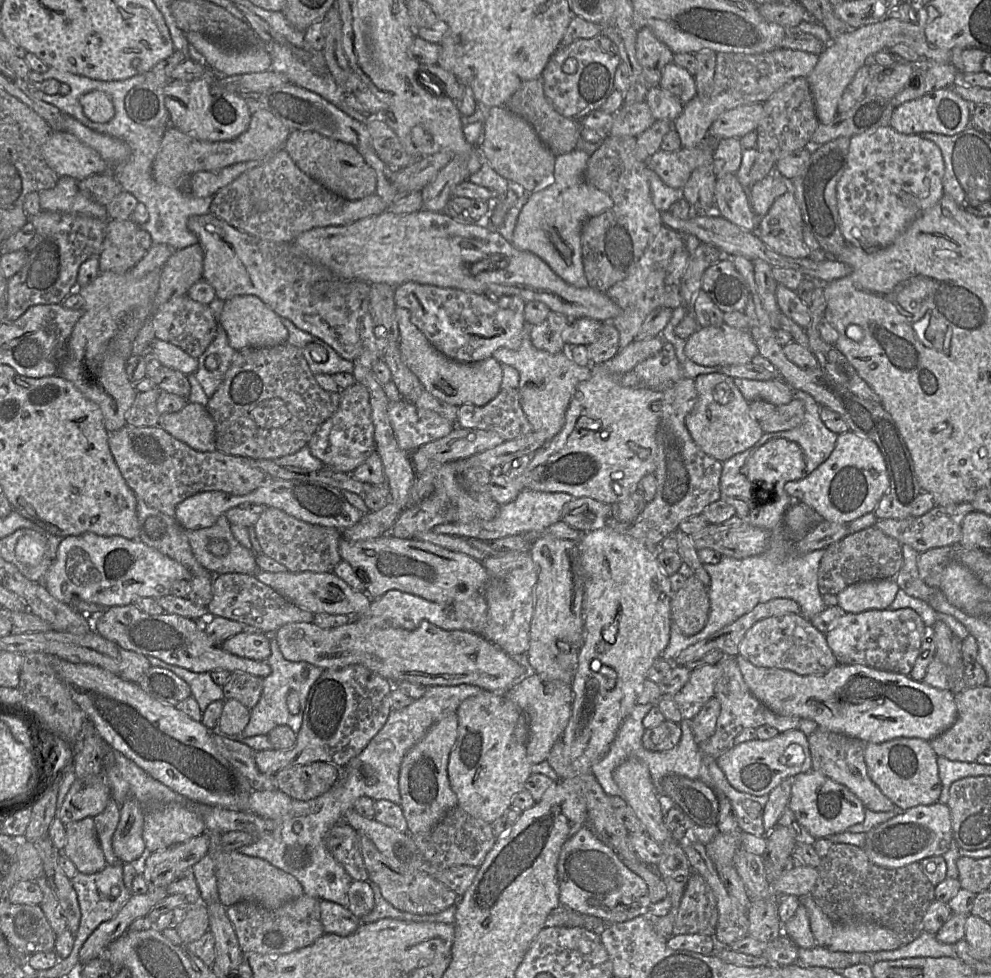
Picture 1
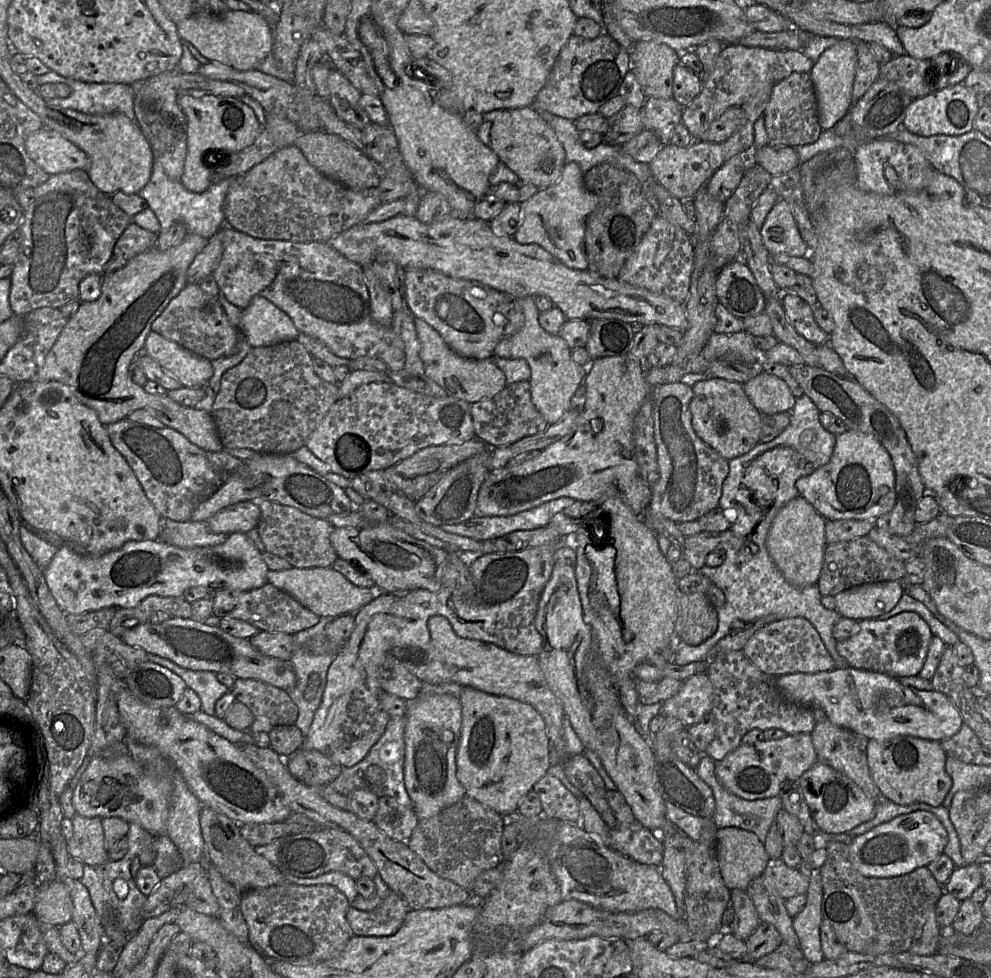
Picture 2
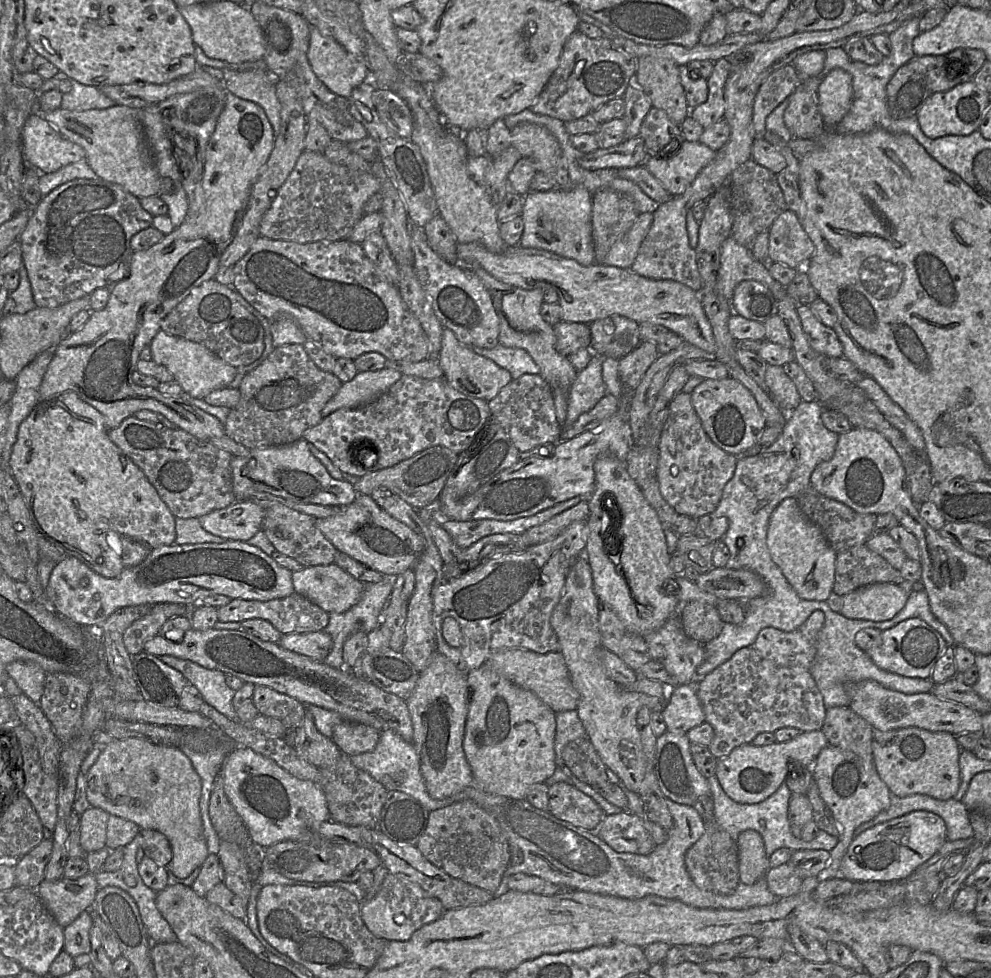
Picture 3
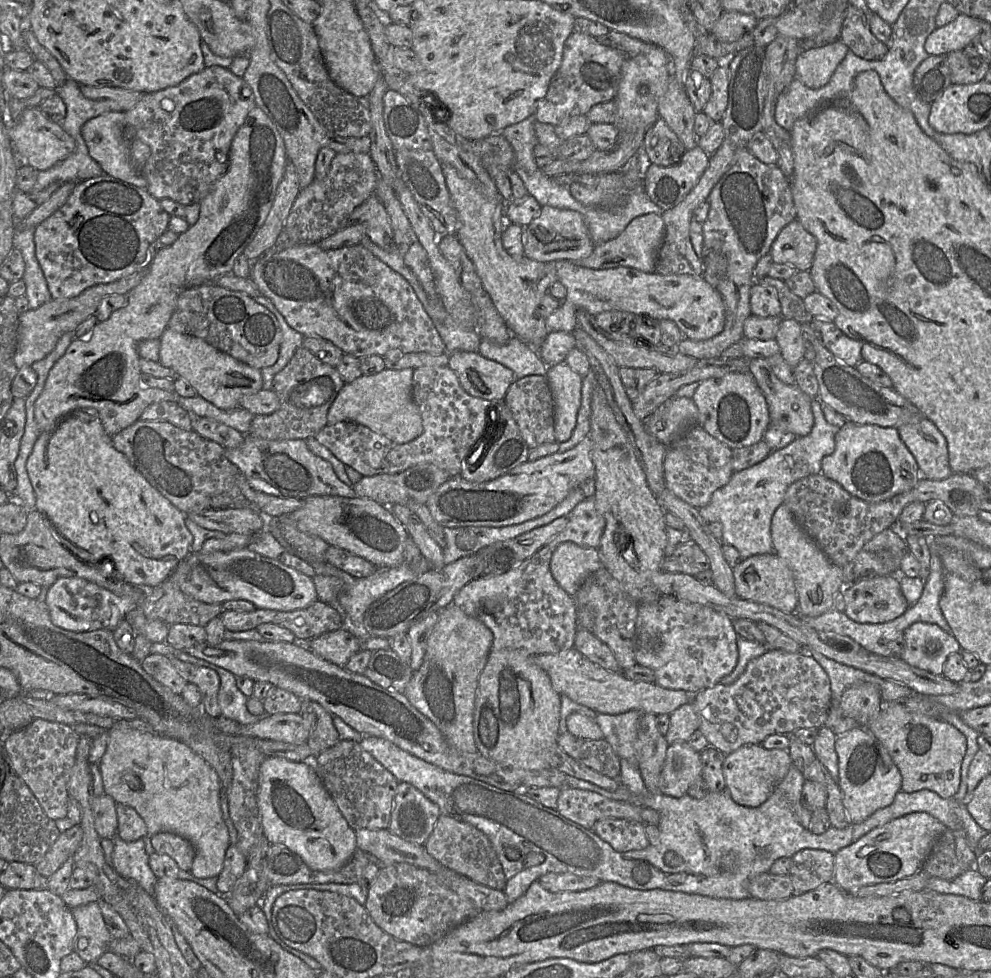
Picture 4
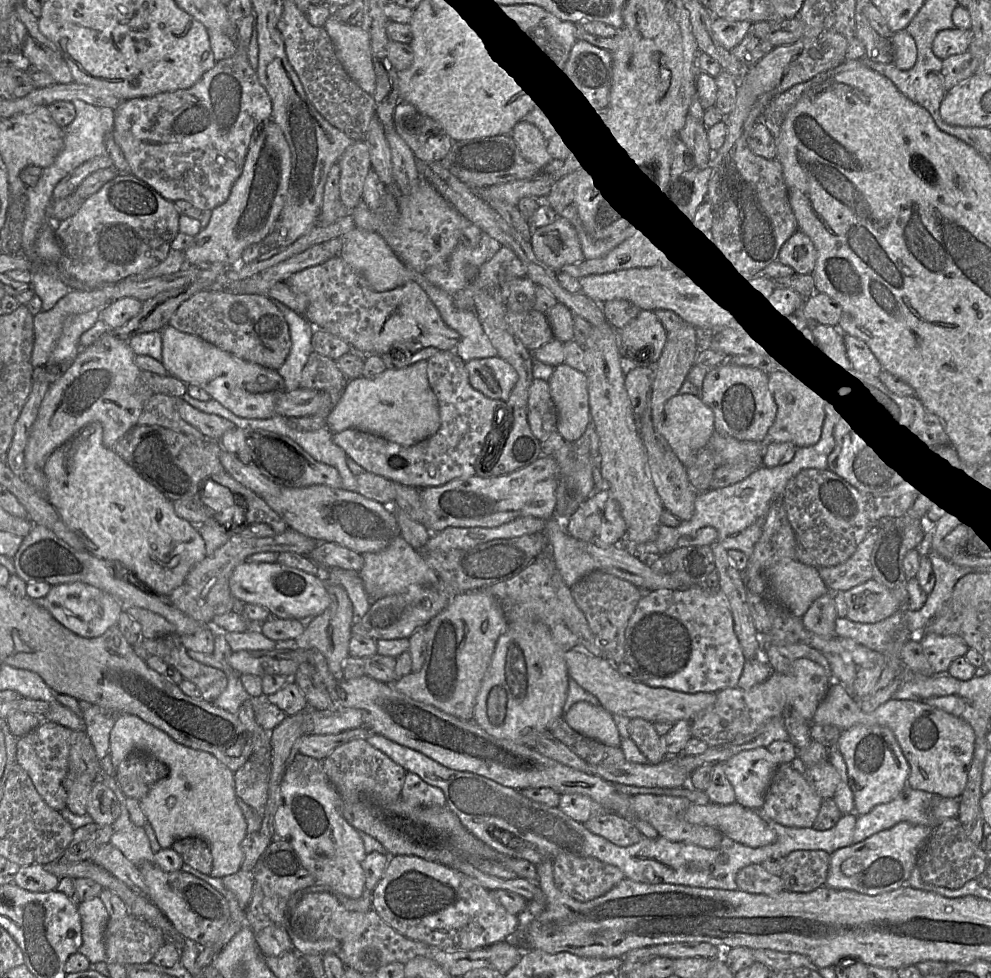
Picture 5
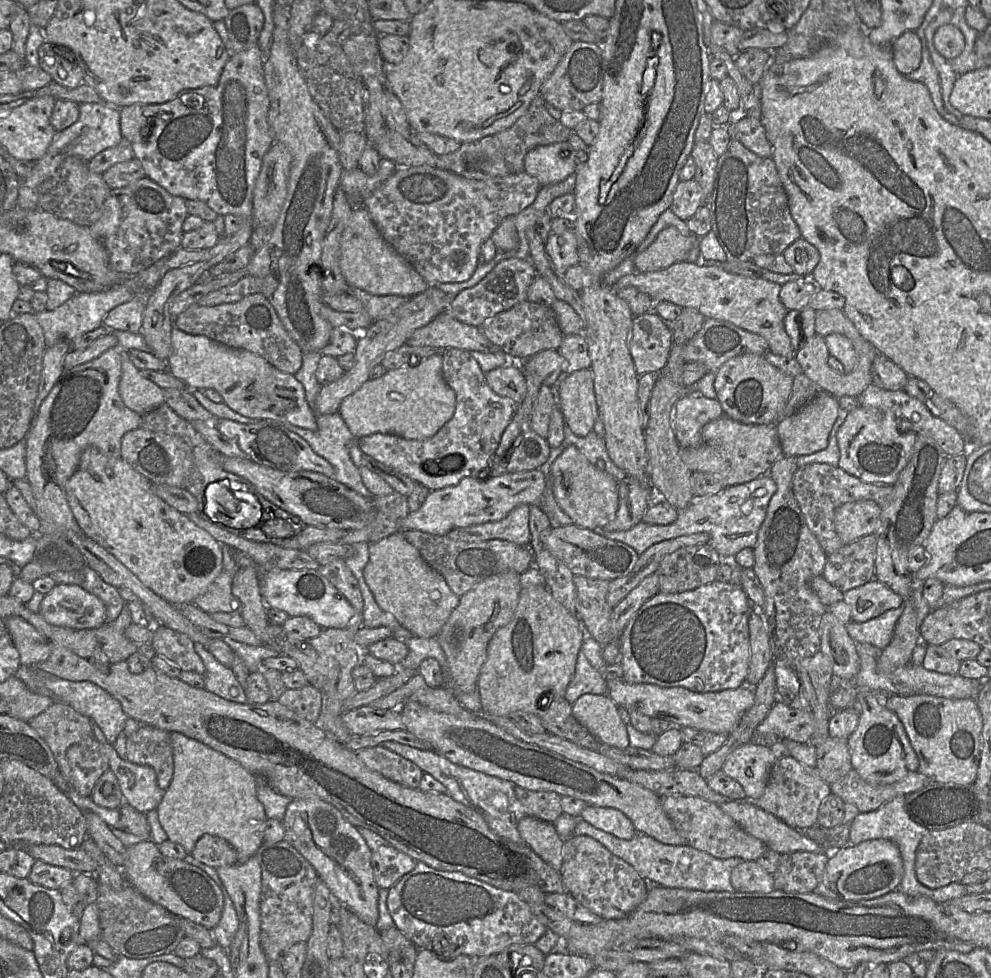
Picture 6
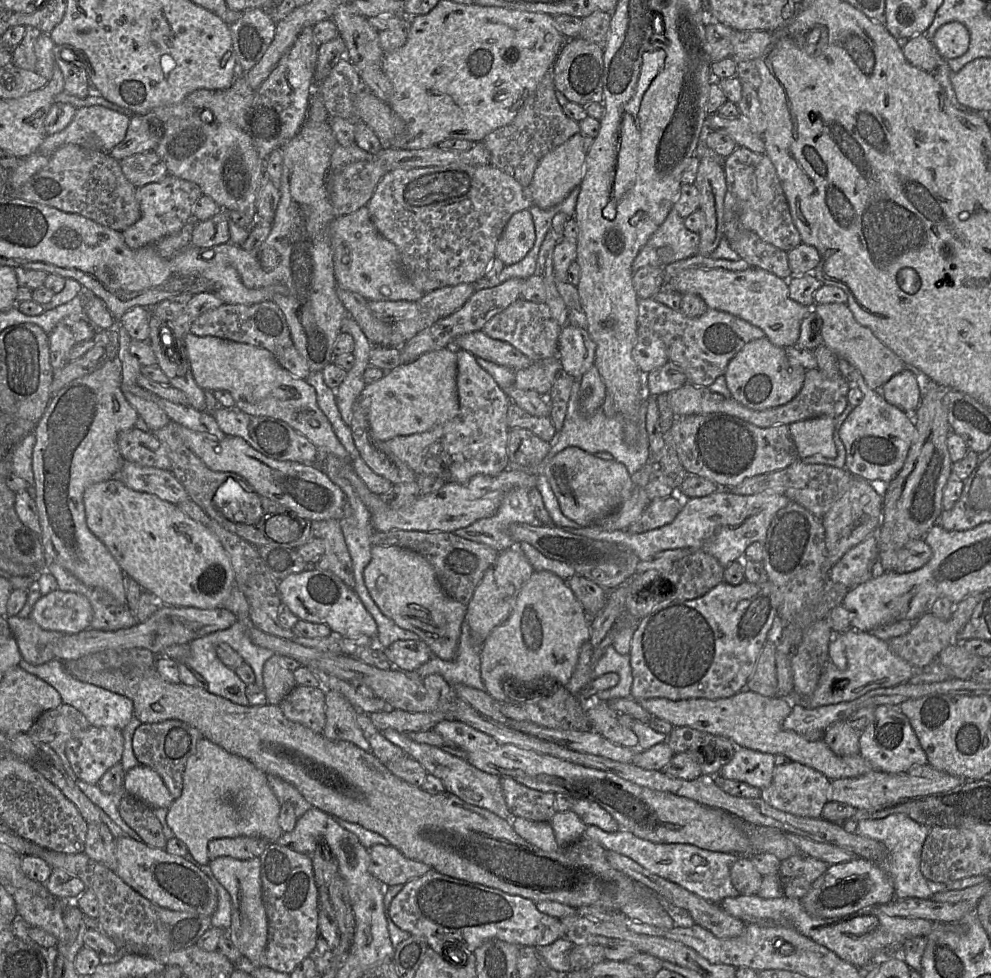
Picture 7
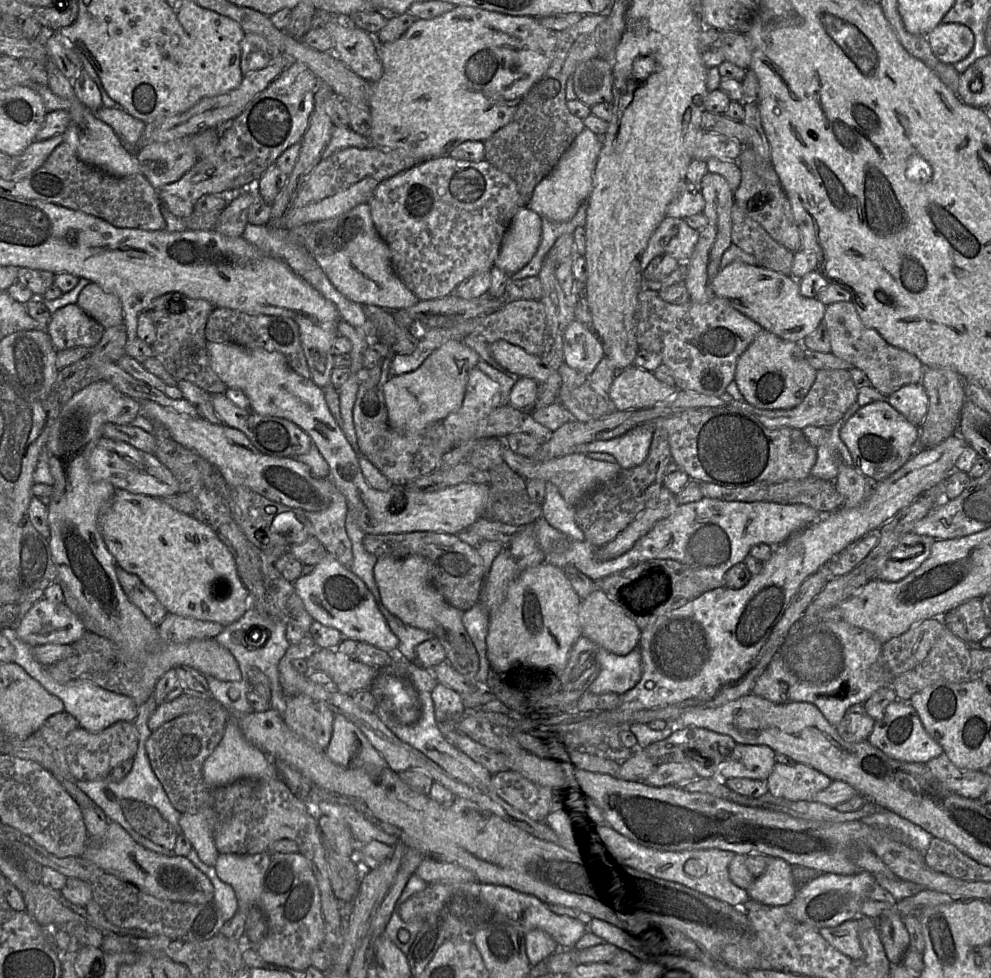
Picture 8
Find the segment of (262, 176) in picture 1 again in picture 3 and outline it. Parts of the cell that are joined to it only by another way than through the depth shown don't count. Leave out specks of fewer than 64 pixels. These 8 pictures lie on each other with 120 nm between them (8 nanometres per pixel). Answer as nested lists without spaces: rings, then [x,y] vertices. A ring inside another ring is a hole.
[[[305,149],[264,214],[259,234],[302,244],[345,239],[364,215],[365,203],[379,189],[380,183],[372,172],[348,169],[330,162],[321,153]]]

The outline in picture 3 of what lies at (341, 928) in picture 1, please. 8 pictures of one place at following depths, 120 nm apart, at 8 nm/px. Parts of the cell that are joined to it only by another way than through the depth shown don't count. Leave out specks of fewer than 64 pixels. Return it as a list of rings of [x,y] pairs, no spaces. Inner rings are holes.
[[[388,872],[376,895],[361,902],[361,918],[369,931],[385,941],[406,941],[422,926],[437,920],[446,910],[418,883],[402,874]]]

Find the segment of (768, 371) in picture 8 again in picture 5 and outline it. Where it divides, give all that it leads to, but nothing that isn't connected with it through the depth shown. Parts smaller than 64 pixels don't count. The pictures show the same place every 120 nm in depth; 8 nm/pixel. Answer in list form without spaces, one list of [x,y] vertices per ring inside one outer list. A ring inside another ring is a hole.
[[[719,365],[709,370],[701,389],[701,400],[714,413],[715,432],[740,441],[767,442],[769,428],[776,419],[777,405],[769,389],[766,373],[745,366]]]

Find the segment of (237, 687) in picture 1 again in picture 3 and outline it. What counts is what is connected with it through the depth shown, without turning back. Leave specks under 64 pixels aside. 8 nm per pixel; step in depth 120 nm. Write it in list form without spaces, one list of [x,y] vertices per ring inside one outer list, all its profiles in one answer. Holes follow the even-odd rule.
[[[255,685],[252,702],[259,714],[281,720],[289,730],[298,728],[306,714],[303,703],[268,686]]]

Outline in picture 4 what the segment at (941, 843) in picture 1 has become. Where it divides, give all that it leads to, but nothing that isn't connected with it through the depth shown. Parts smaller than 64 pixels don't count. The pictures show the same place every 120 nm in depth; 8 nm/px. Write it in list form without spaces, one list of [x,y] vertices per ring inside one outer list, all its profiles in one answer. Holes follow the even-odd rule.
[[[914,812],[876,827],[834,854],[832,881],[842,890],[890,883],[914,875],[946,827],[925,812]]]

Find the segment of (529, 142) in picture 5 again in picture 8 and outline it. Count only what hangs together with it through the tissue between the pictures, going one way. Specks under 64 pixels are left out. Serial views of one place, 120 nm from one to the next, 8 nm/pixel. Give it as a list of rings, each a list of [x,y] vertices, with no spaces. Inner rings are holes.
[[[584,128],[564,152],[552,171],[535,187],[528,207],[540,217],[555,222],[570,221],[582,203],[586,203],[593,187],[593,176],[598,156],[602,149],[602,138]]]

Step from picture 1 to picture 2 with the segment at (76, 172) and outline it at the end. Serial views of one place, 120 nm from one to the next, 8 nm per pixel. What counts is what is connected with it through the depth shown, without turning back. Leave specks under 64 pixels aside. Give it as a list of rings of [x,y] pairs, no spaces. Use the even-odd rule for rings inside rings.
[[[43,127],[32,132],[25,141],[29,157],[50,175],[69,172],[76,169],[86,170],[90,167],[89,156],[77,145],[55,130]]]

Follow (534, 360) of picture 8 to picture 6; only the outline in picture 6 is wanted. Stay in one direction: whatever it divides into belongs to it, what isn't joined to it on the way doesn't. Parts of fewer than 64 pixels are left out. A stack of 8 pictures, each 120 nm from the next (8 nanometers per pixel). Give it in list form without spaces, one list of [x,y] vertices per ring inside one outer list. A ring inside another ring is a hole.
[[[447,312],[439,314],[427,325],[415,330],[406,345],[439,349],[457,348],[484,353],[501,351],[485,336],[481,327],[465,324]]]

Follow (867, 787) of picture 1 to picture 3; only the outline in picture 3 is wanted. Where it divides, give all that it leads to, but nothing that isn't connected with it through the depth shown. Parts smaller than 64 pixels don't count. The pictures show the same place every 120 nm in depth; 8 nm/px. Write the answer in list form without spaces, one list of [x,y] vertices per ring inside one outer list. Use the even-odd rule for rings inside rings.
[[[848,706],[826,709],[821,728],[828,745],[872,762],[873,727]]]

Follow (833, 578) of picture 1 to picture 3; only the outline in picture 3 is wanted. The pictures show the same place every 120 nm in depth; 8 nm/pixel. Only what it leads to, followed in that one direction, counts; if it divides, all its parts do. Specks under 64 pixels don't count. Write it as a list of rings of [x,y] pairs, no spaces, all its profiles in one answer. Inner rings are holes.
[[[866,544],[836,553],[832,592],[839,596],[874,583],[899,584],[902,580],[900,570],[895,569],[883,557],[868,549]]]

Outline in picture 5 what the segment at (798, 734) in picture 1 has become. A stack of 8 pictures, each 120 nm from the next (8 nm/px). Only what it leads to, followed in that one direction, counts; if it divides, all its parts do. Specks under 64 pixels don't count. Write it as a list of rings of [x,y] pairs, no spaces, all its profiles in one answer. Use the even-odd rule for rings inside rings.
[[[767,747],[743,750],[727,759],[723,769],[734,789],[736,802],[750,809],[761,810],[780,764]]]

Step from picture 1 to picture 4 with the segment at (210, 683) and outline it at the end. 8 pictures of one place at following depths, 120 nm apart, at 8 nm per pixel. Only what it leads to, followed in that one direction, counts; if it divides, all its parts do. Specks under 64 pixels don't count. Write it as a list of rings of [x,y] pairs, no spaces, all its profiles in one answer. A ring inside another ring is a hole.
[[[176,652],[176,657],[183,662],[207,667],[218,673],[220,677],[218,704],[222,716],[240,724],[254,724],[269,715],[267,712],[253,715],[248,711],[246,703],[249,697],[239,690],[236,676],[230,671],[185,652]]]

